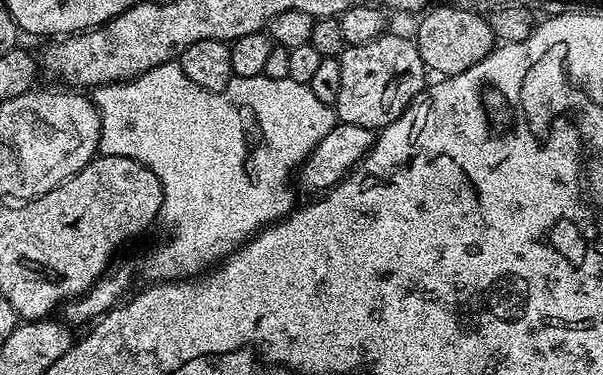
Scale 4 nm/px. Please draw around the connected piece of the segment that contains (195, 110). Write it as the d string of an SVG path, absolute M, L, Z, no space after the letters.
M178 61L161 64L149 72L138 74L136 78L131 78L128 82L114 82L108 86L96 86L93 90L93 101L95 107L99 109L99 115L101 116L101 140L99 141L99 154L108 154L109 156L125 156L129 160L138 160L138 162L140 162L145 168L149 168L153 172L153 176L157 176L157 180L161 180L161 184L163 185L163 189L165 191L165 217L162 219L162 222L164 221L163 230L165 233L167 233L167 239L165 239L164 242L161 243L160 246L157 247L156 250L153 251L152 254L147 258L147 274L149 277L151 277L150 281L155 284L190 280L196 276L202 275L204 272L210 271L216 264L222 263L226 258L228 258L228 256L230 256L230 254L235 253L235 251L238 250L243 243L250 242L260 230L278 222L281 218L287 217L287 215L291 213L293 207L296 205L295 194L290 190L289 187L287 187L287 181L289 181L290 178L292 181L293 175L296 173L296 171L298 171L299 167L307 161L307 157L311 155L313 148L317 148L317 144L321 144L321 139L323 139L325 136L325 132L329 132L329 128L333 128L337 121L337 115L334 109L332 109L332 107L326 106L325 104L321 104L321 100L317 100L317 96L313 96L311 87L308 84L297 84L297 80L293 80L292 78L268 78L262 74L258 74L252 78L232 77L231 83L228 84L225 89L218 92L213 90L203 90L197 84L193 84L193 80L189 80L189 76L185 76L185 72L183 69L181 69L181 67L179 67Z

